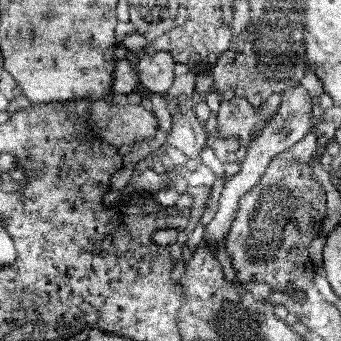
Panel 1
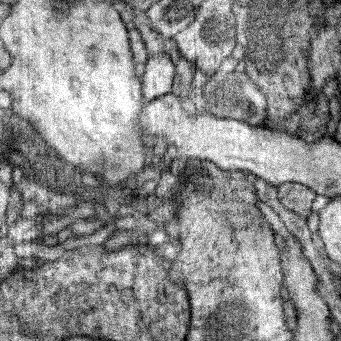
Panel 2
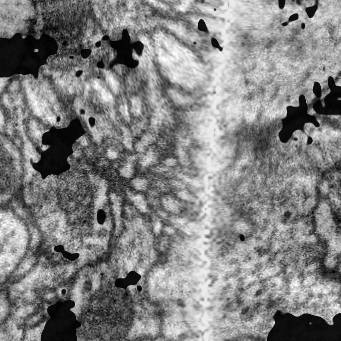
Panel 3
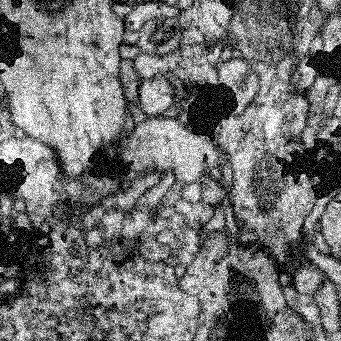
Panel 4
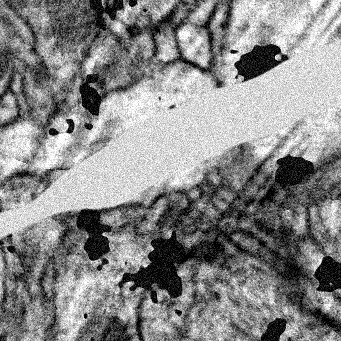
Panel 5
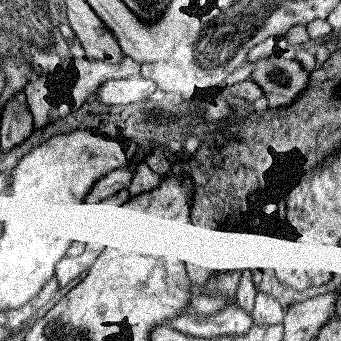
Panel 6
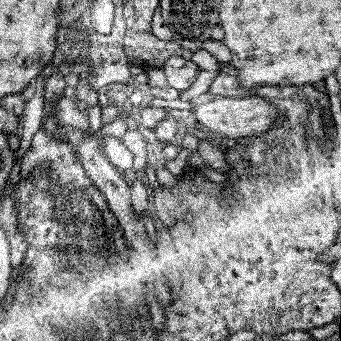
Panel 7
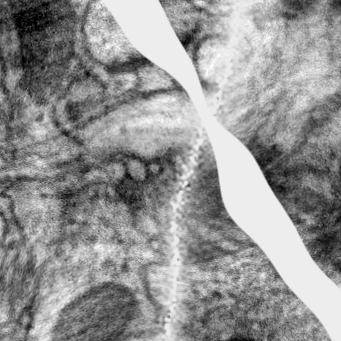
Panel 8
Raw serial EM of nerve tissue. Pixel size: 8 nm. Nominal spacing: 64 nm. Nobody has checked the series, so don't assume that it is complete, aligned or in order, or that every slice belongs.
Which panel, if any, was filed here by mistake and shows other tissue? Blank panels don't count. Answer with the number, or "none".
6

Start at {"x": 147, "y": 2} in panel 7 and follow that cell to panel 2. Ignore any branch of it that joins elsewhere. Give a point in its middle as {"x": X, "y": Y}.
{"x": 214, "y": 35}

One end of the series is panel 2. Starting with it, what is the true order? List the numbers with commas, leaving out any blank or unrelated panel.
2, 5, 8, 4, 3, 1, 7

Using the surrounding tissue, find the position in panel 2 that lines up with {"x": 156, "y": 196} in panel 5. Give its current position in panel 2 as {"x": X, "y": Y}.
{"x": 214, "y": 160}

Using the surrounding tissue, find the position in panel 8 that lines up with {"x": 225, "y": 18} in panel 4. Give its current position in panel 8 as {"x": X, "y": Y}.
{"x": 92, "y": 39}

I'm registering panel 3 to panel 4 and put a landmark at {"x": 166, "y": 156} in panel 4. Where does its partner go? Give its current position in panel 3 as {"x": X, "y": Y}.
{"x": 190, "y": 141}

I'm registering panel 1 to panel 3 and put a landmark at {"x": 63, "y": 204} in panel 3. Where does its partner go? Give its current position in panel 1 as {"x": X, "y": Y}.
{"x": 284, "y": 216}

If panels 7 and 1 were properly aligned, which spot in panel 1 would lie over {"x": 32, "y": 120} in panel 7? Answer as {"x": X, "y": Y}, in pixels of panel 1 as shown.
{"x": 320, "y": 132}

